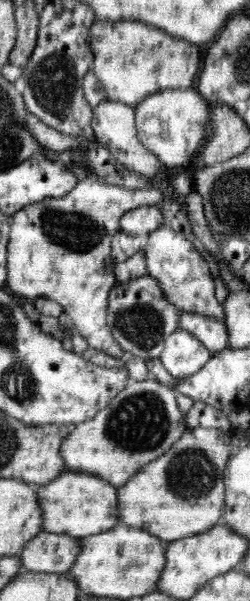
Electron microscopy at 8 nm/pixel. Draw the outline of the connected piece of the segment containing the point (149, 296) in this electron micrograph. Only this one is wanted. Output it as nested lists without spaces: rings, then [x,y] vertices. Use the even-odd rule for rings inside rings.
[[[146,274],[126,283],[117,282],[110,290],[108,301],[107,326],[114,342],[126,356],[133,355],[143,360],[159,358],[164,339],[179,328],[180,310],[165,298],[158,280]]]

